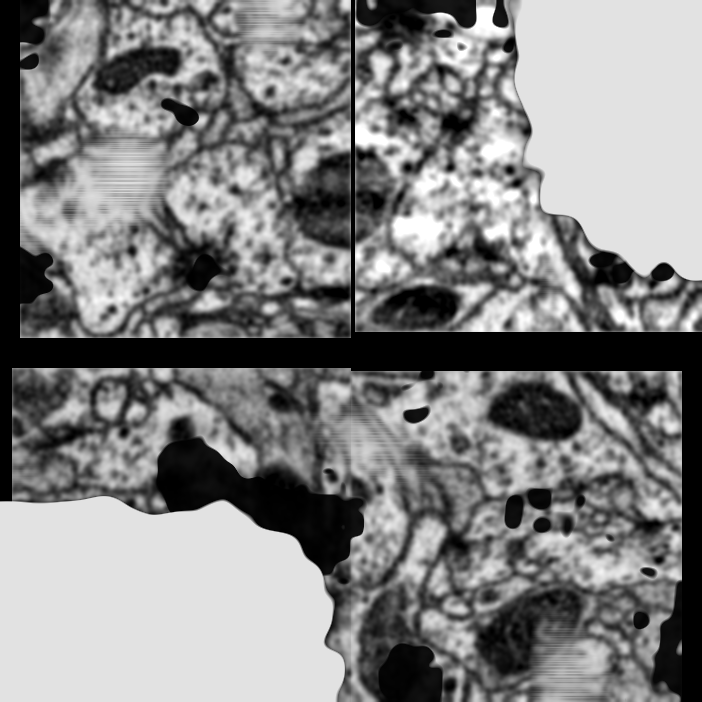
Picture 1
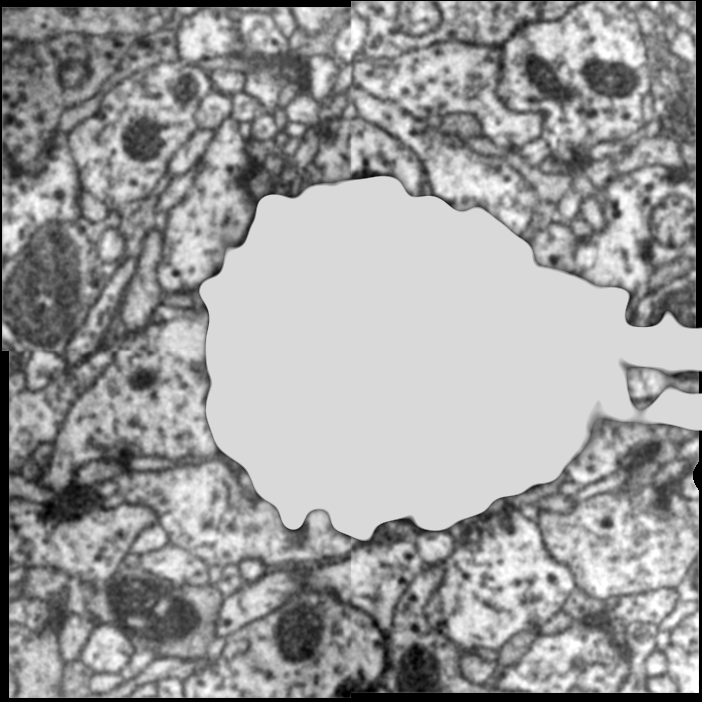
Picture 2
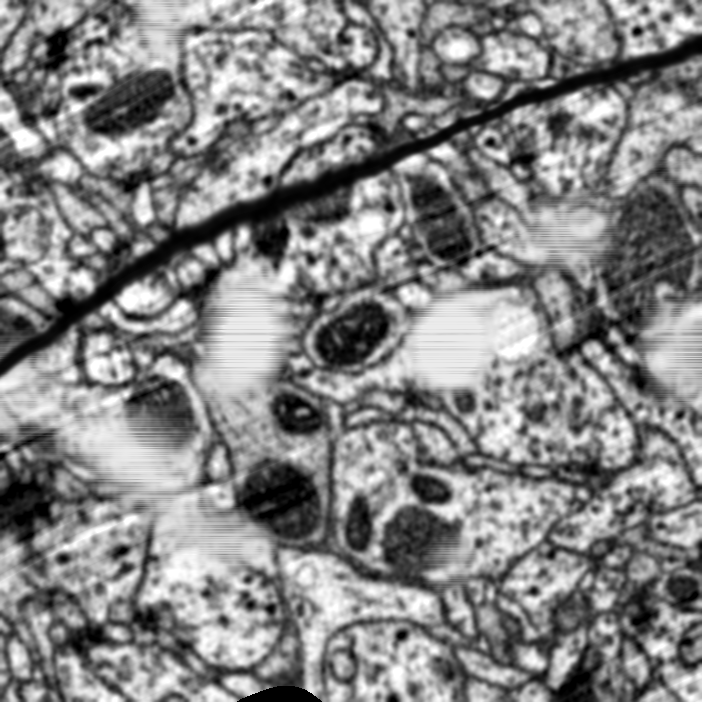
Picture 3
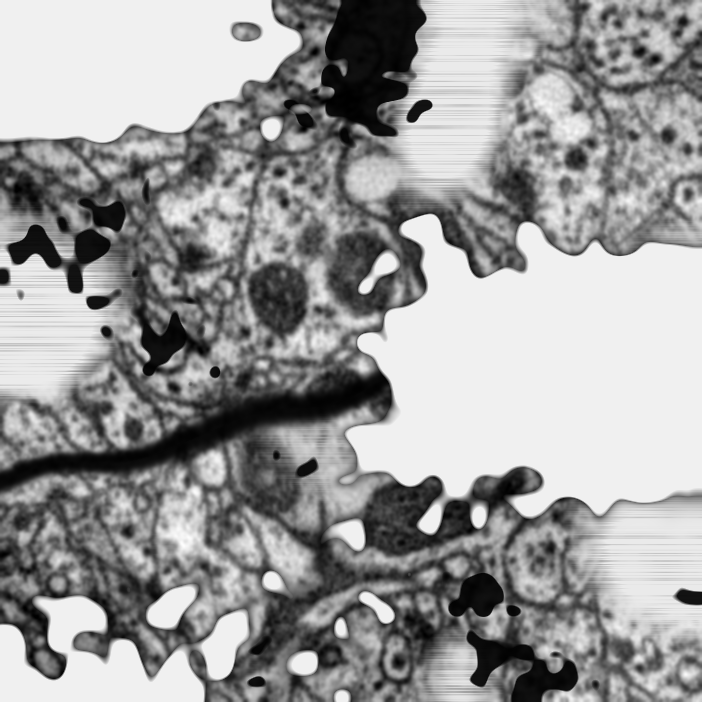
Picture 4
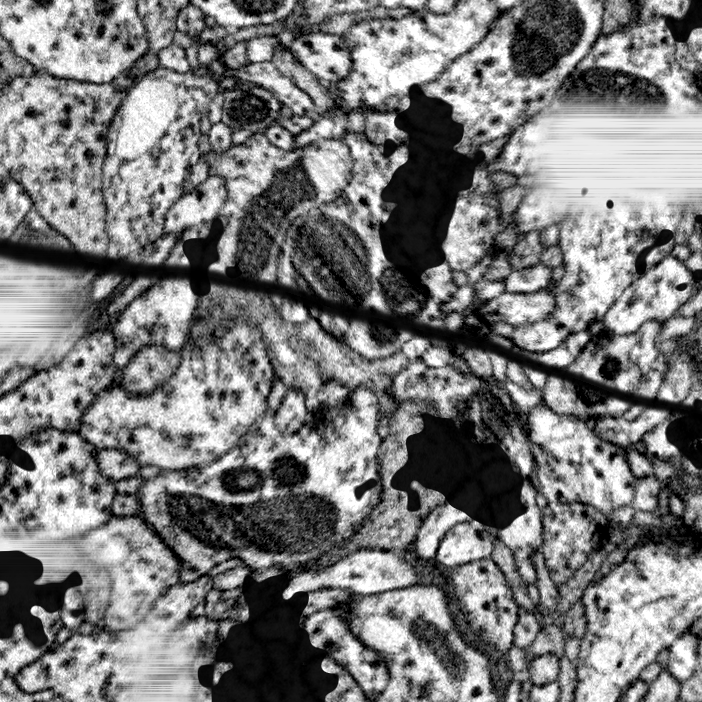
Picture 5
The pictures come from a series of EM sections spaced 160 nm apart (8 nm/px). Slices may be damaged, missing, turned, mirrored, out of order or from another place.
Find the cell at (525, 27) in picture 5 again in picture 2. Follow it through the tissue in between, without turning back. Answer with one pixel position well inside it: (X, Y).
(451, 78)

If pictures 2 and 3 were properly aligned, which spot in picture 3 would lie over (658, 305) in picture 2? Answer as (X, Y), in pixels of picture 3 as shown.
(39, 312)

